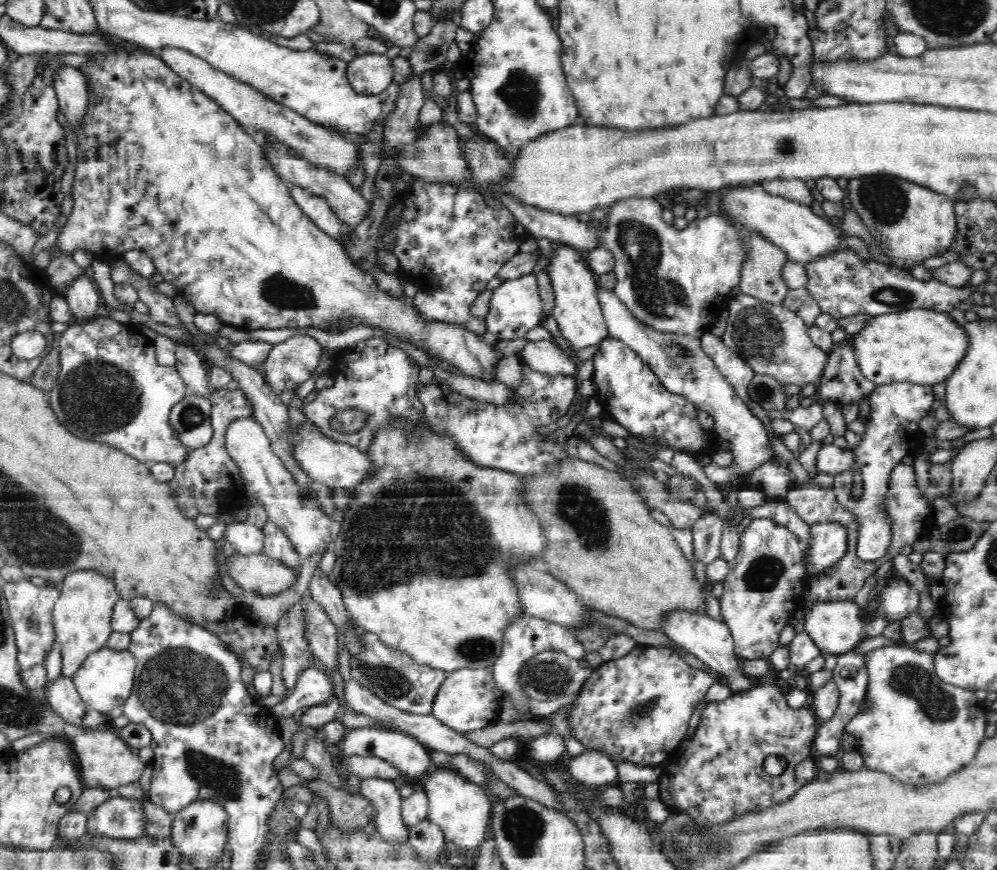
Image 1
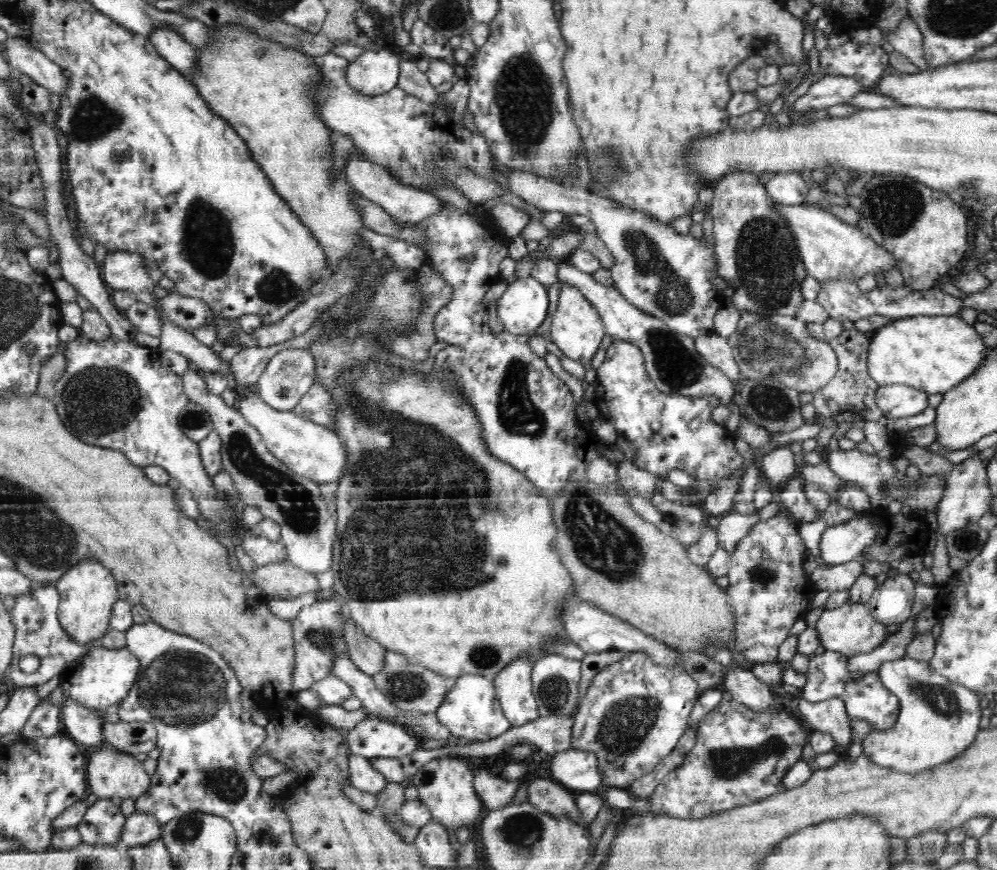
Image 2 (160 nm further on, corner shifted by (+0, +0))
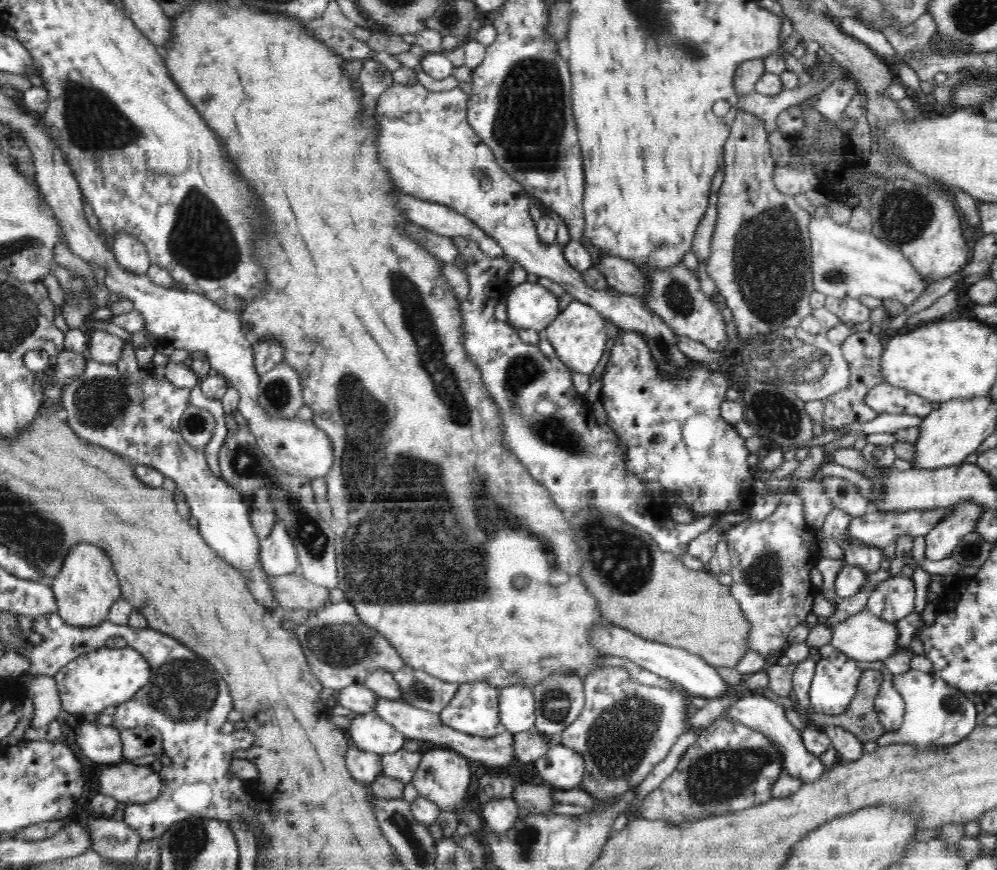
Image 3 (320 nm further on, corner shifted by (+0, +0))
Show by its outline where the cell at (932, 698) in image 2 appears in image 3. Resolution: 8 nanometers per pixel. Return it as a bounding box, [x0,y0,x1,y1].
[878,668,979,750]

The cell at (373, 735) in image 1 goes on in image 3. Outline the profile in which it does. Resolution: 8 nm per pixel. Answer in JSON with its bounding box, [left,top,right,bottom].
[346,713,406,755]

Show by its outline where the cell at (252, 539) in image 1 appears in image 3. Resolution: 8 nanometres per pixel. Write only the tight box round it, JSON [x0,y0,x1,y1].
[258,519,299,576]

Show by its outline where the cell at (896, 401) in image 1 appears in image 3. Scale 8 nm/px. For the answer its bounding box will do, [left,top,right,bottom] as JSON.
[865,383,933,417]

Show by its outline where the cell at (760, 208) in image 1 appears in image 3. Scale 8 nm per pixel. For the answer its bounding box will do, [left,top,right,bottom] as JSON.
[808,215,929,307]

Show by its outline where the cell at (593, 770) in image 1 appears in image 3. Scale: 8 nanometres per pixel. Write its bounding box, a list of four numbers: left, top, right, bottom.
[534,741,585,789]

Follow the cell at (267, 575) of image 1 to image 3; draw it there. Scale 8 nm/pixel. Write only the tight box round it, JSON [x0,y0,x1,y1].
[266,572,330,614]

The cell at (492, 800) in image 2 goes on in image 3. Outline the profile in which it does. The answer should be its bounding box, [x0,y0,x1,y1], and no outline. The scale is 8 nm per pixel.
[482,796,518,834]

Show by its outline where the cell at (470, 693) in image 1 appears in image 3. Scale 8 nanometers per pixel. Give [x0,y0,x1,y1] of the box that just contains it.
[439,682,505,737]

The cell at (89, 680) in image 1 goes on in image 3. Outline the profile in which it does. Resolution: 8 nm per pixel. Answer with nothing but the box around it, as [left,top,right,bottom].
[53,646,150,718]

